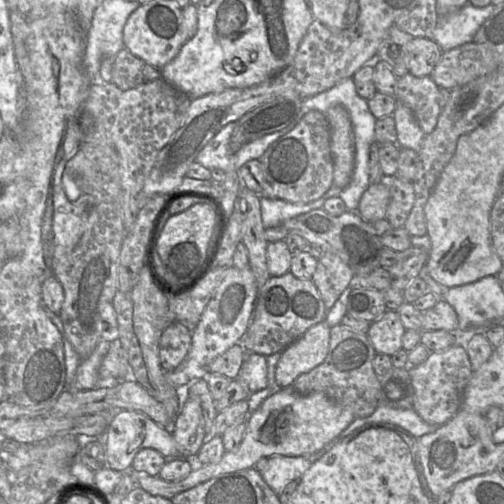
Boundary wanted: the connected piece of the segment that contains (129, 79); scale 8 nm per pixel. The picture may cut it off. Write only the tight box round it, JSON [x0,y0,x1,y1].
[111,48,161,90]

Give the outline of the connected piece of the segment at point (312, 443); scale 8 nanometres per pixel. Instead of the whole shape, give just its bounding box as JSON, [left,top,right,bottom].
[137,388,355,499]

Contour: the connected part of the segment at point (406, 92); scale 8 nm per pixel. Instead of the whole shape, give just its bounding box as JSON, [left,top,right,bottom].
[394,73,441,135]

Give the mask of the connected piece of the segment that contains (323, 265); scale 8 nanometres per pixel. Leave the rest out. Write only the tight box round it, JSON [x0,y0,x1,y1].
[311,252,353,311]

